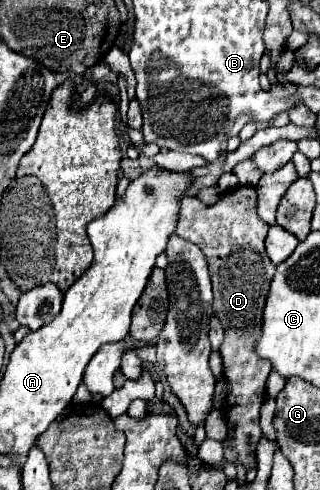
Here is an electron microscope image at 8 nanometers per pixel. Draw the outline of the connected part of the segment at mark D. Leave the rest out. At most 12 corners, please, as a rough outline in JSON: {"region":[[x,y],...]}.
{"region":[[253,187],[181,201],[225,329],[223,457],[257,467],[275,265]]}

